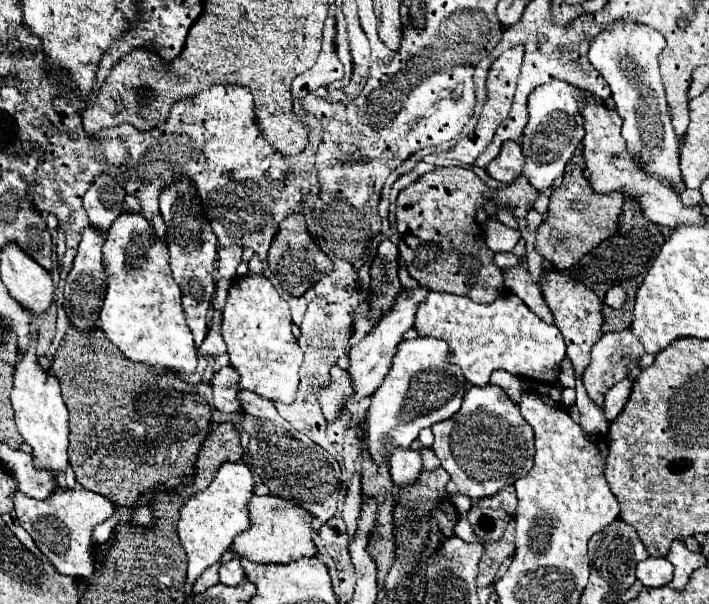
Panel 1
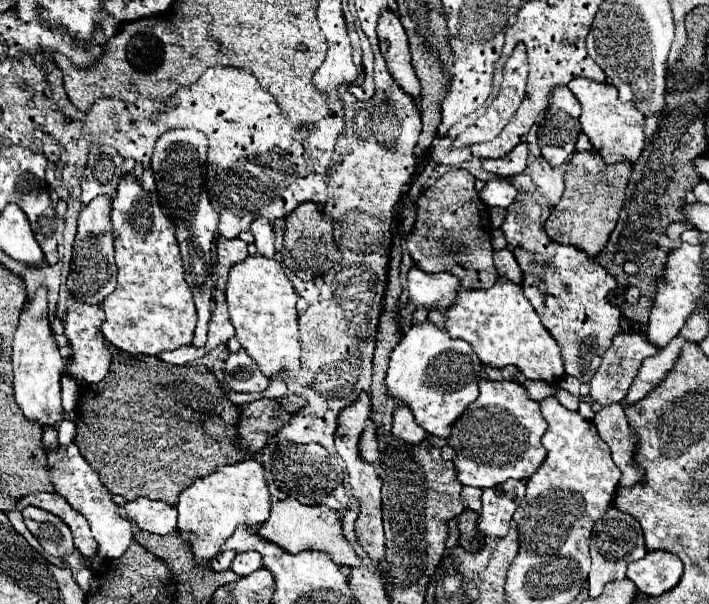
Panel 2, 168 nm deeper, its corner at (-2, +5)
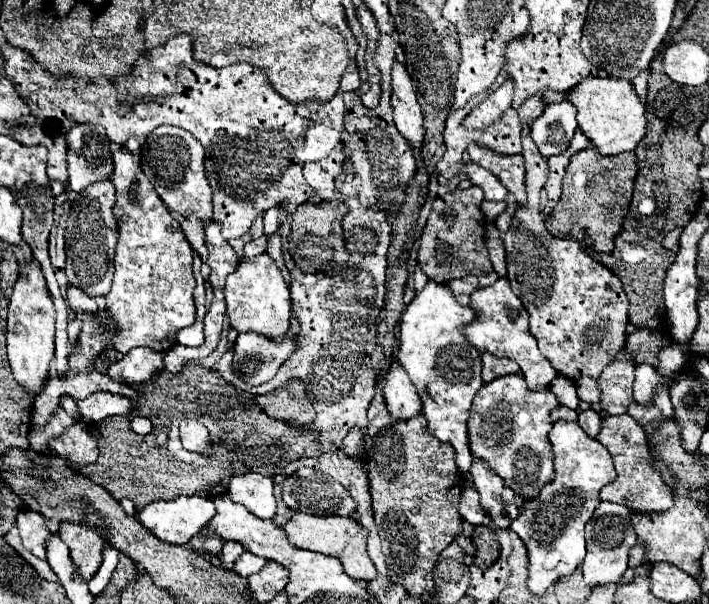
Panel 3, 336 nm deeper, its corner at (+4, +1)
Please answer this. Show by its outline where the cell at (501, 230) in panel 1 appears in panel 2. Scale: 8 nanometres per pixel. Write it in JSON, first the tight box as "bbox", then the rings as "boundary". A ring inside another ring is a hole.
{"bbox":[500,193,620,383],"boundary":[[[520,193],[514,205],[506,209],[500,231],[508,245],[514,247],[514,255],[524,271],[524,297],[532,303],[546,329],[562,347],[566,375],[588,383],[600,367],[612,337],[620,331],[620,307],[608,297],[618,287],[616,279],[576,247],[564,247],[550,241],[540,223],[540,207],[526,193]]]}

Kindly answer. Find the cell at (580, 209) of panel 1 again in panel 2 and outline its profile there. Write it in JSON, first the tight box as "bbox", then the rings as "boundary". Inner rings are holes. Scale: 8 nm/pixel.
{"bbox":[544,151,632,259],"boundary":[[[576,151],[564,173],[564,195],[544,223],[544,231],[548,233],[548,237],[552,241],[558,241],[560,245],[572,245],[584,251],[590,259],[596,257],[604,249],[620,217],[630,169],[632,165],[628,163],[604,165],[596,151]]]}

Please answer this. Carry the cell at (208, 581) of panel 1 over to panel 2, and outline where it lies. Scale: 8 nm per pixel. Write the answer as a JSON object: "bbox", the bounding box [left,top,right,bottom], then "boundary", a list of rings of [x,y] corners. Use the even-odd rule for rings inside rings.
{"bbox":[210,551,236,573],"boundary":[[[222,551],[222,553],[218,553],[218,557],[210,561],[210,567],[212,567],[212,571],[220,573],[220,571],[226,571],[226,569],[230,569],[230,563],[232,563],[234,555],[236,555],[236,551]]]}

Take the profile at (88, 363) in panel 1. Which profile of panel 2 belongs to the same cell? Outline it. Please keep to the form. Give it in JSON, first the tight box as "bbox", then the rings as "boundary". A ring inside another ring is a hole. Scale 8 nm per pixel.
{"bbox":[76,341,254,505],"boundary":[[[104,341],[104,345],[112,357],[108,375],[96,385],[80,385],[80,405],[76,409],[76,445],[80,455],[96,471],[102,485],[110,493],[122,495],[126,501],[148,497],[176,505],[178,495],[196,477],[212,475],[218,467],[236,461],[254,459],[254,455],[238,449],[238,407],[224,397],[220,383],[212,373],[208,375],[204,365],[170,365],[160,357],[124,353],[108,341]]]}

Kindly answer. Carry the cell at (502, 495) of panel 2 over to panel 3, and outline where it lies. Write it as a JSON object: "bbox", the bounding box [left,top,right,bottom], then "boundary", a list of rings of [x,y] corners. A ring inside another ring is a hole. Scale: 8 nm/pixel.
{"bbox":[470,465,520,527],"boundary":[[[472,465],[470,475],[480,493],[480,505],[490,515],[494,527],[510,527],[510,523],[520,515],[518,497],[512,493],[512,489],[504,487],[502,477],[498,477],[490,465]]]}

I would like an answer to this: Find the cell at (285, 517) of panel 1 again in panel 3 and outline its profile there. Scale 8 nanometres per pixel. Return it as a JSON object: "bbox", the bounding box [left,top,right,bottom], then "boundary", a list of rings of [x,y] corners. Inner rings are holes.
{"bbox":[284,513,378,581],"boundary":[[[294,513],[294,517],[284,525],[284,531],[288,533],[288,541],[294,547],[326,553],[326,555],[332,555],[332,557],[340,559],[342,565],[344,565],[344,573],[348,573],[354,579],[372,581],[372,579],[378,577],[376,567],[370,561],[368,551],[366,551],[368,531],[358,521],[354,521],[352,517],[340,517],[340,515],[316,517],[316,515],[306,515],[306,513]]]}

